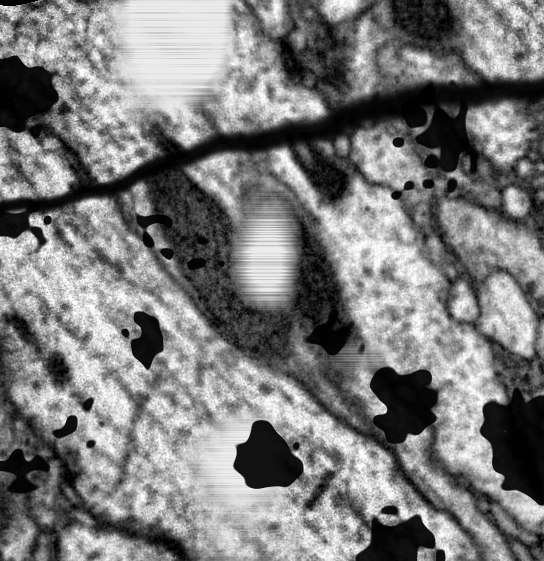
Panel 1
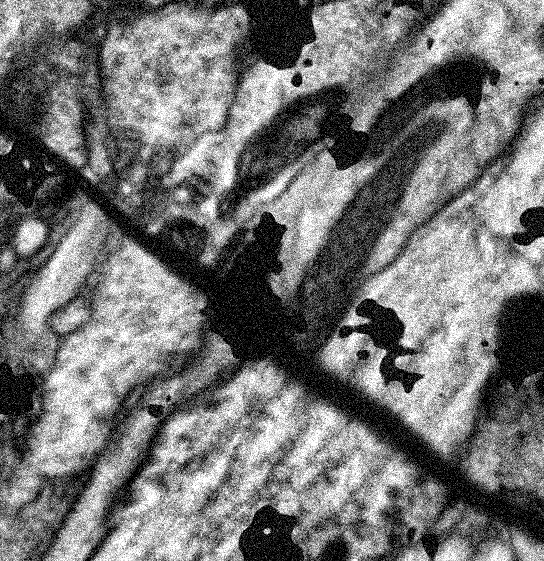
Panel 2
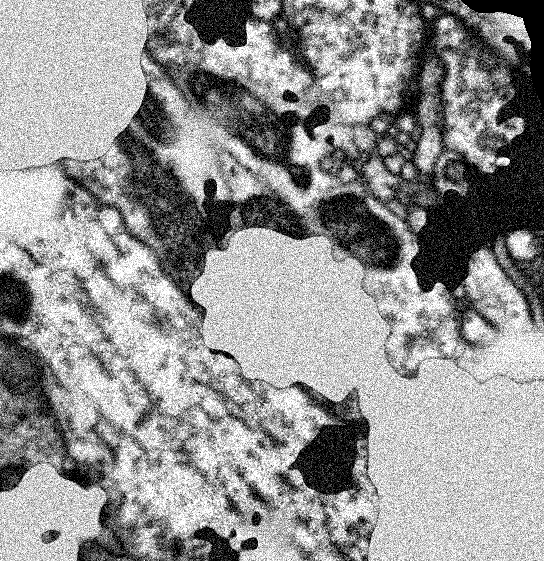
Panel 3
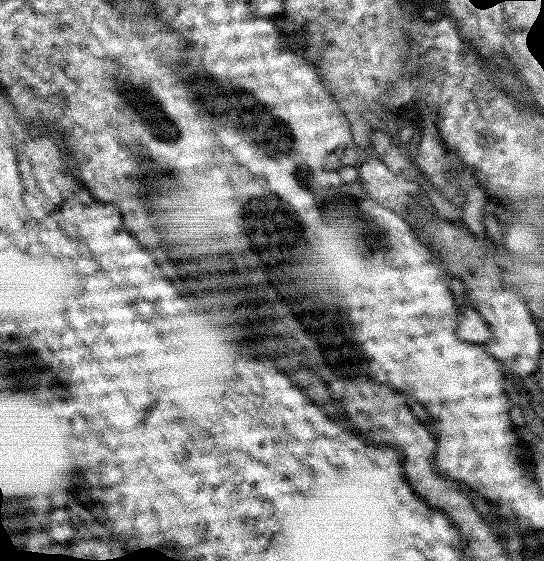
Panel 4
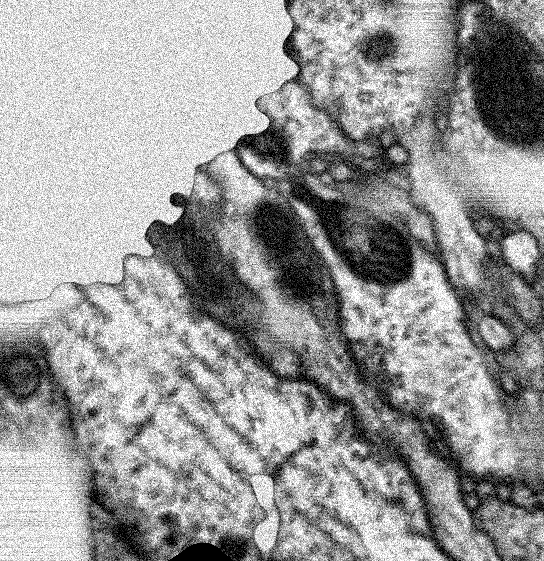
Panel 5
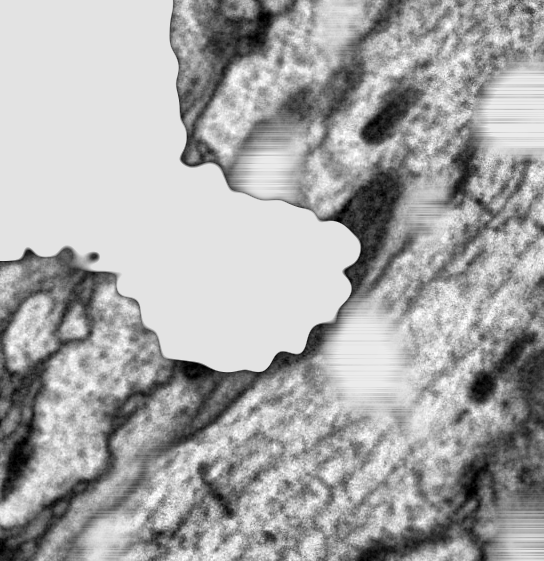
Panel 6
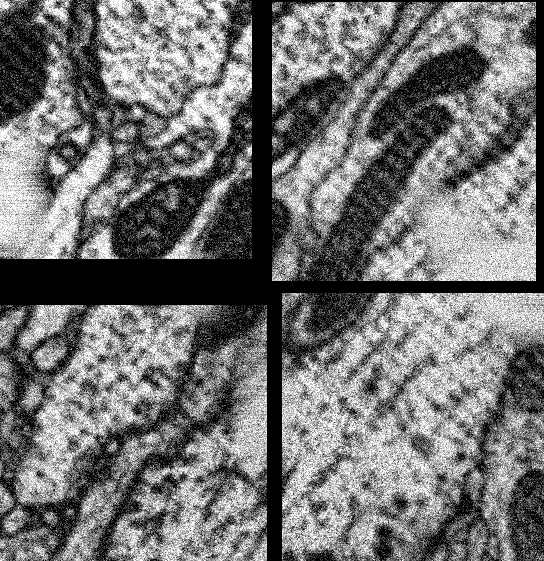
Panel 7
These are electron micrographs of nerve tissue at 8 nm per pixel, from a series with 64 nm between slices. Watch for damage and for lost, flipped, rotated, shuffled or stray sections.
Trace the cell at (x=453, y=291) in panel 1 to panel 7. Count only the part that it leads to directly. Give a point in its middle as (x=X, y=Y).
(x=48, y=356)

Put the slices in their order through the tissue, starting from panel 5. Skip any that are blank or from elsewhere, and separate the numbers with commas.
5, 7, 2, 3, 4, 6, 1

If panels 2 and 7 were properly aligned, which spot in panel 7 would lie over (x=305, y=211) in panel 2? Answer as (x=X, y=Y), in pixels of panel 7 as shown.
(x=315, y=185)

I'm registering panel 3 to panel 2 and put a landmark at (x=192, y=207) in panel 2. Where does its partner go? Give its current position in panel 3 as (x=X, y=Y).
(x=335, y=184)

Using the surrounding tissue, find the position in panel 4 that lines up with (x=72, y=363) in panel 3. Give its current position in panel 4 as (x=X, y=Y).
(x=72, y=363)

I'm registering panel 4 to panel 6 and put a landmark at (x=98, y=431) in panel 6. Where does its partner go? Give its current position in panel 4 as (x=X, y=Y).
(x=445, y=431)

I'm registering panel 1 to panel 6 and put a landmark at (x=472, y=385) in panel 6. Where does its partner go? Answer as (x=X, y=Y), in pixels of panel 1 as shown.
(x=67, y=367)

